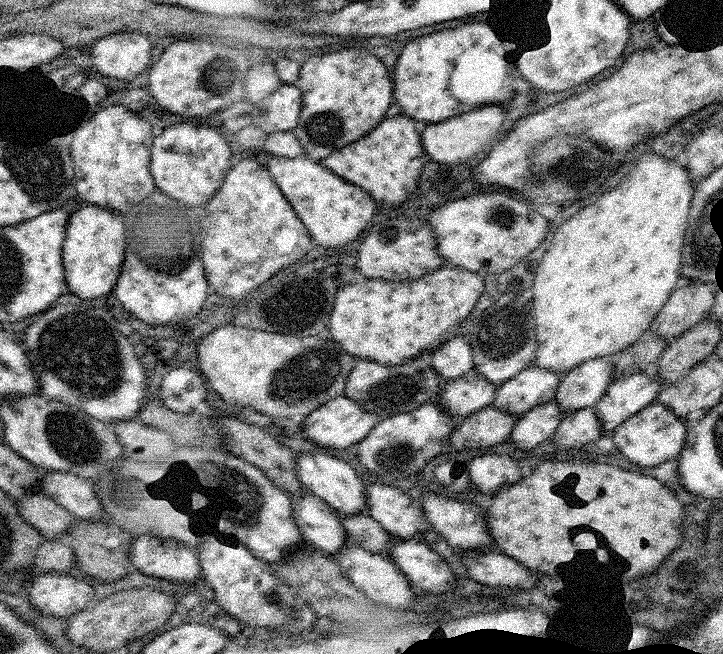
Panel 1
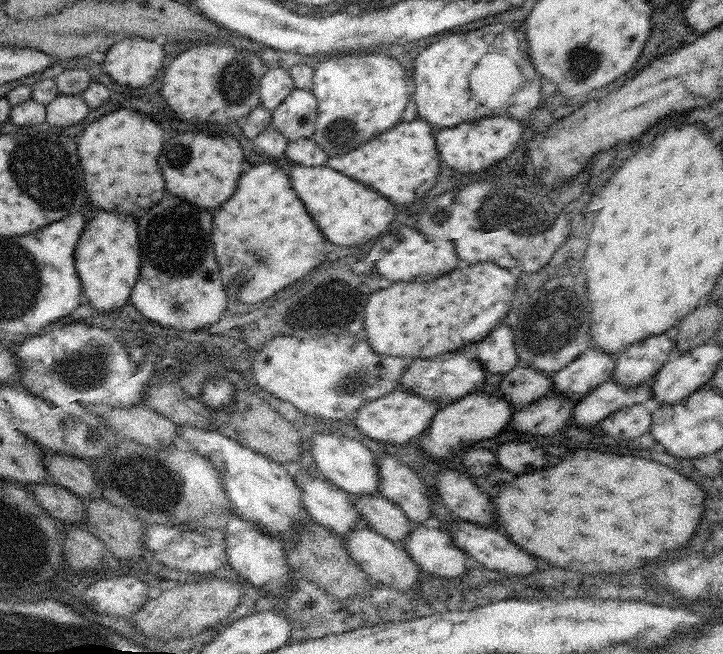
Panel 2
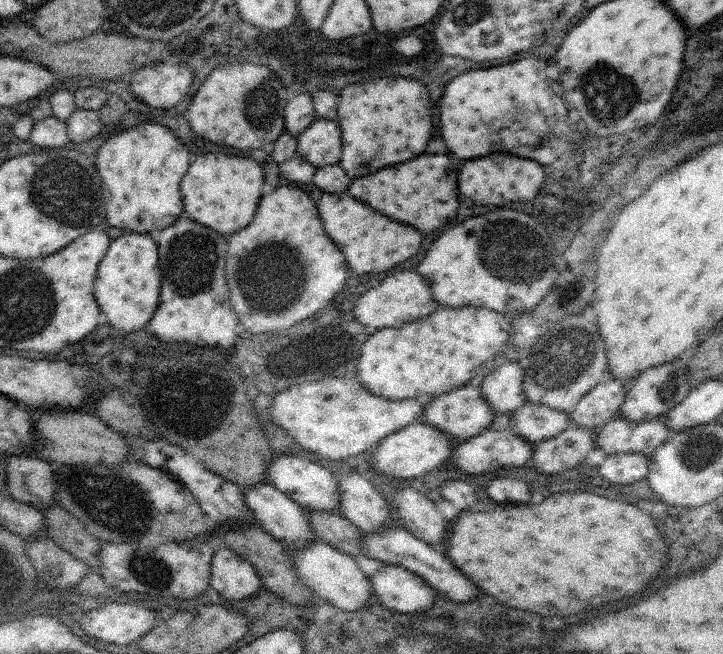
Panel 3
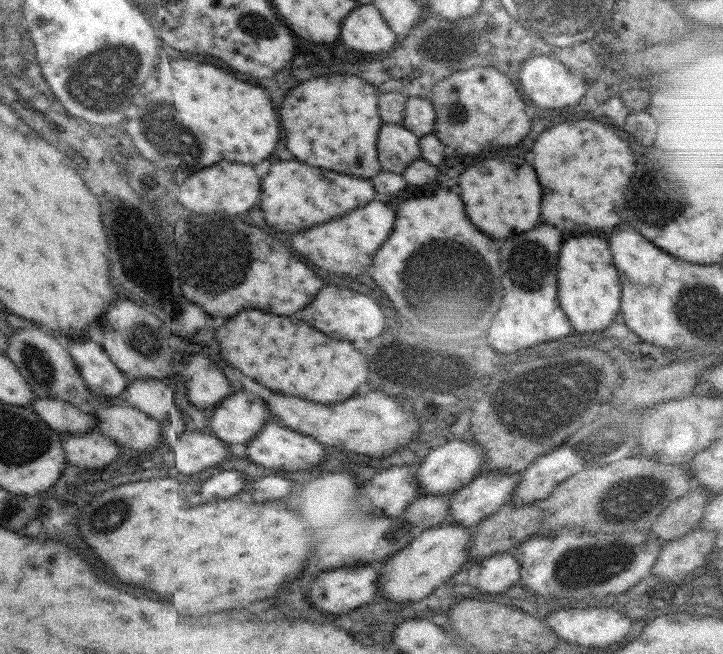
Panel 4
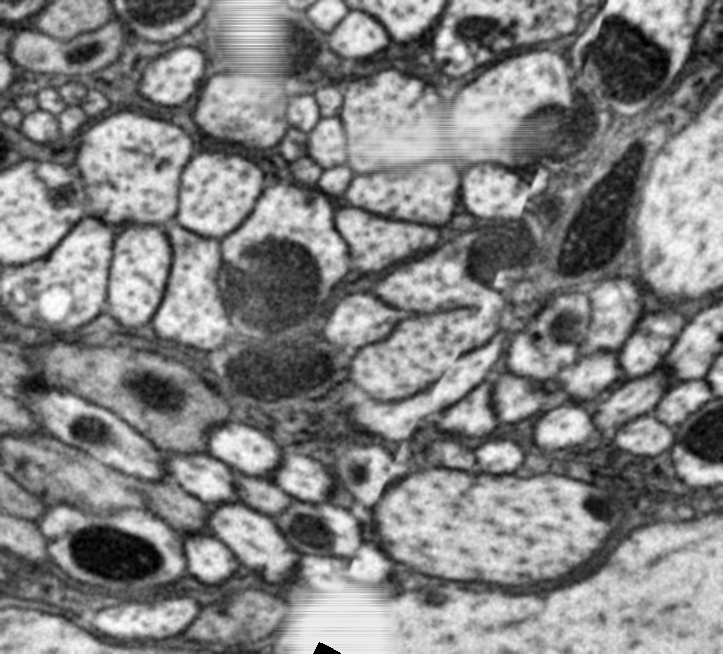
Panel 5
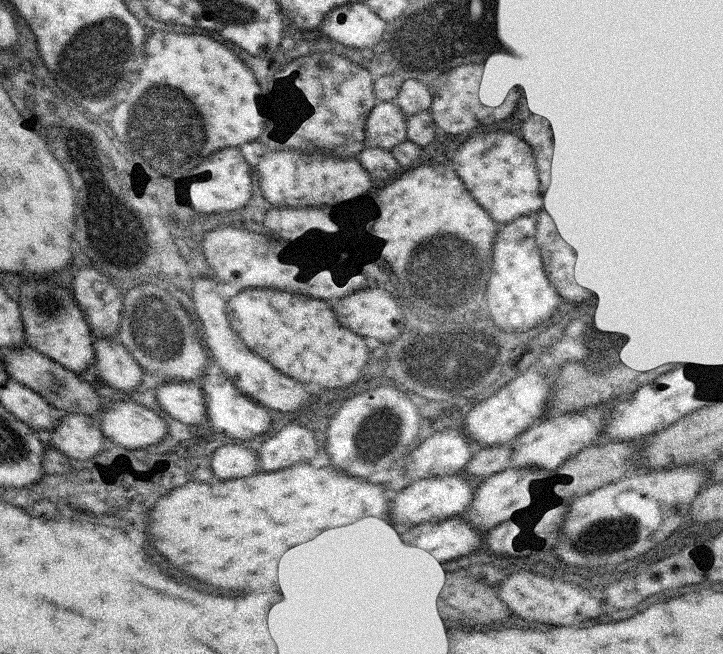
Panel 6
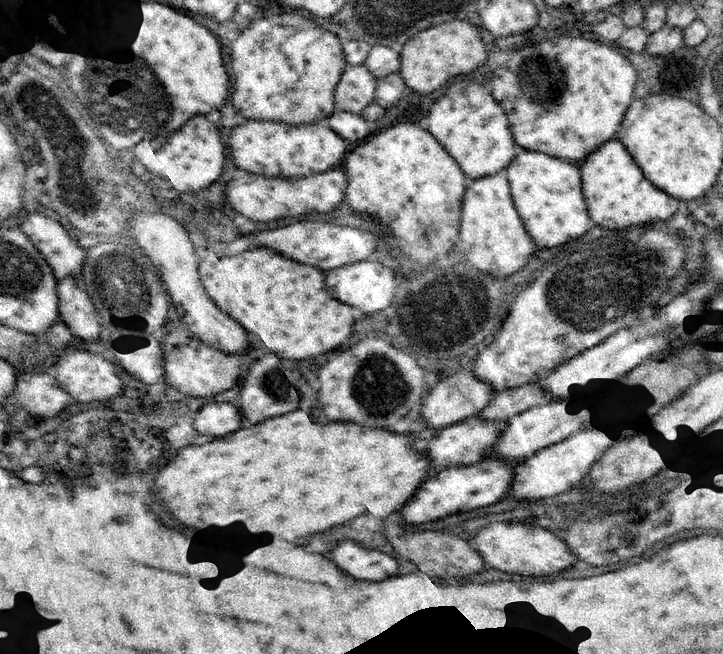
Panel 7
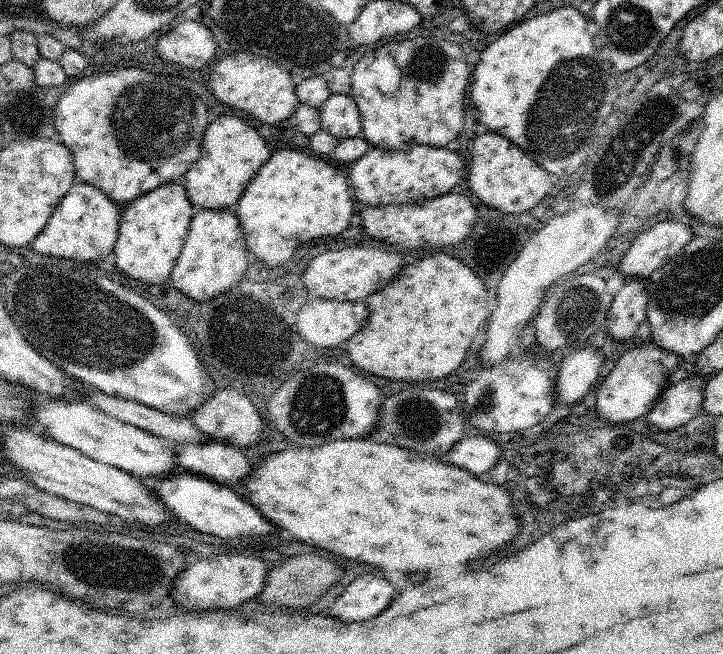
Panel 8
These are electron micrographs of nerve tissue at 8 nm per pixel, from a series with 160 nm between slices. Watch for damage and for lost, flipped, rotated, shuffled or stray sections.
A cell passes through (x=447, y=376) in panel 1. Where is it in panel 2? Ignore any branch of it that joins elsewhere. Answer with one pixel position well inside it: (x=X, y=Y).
(x=498, y=353)

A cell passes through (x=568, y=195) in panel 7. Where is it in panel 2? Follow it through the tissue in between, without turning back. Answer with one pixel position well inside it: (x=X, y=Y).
(x=108, y=259)

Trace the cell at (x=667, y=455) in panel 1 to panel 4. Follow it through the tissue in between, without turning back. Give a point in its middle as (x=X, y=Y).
(x=16, y=450)

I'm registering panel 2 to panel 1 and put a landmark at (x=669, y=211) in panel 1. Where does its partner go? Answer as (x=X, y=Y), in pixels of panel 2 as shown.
(x=701, y=208)

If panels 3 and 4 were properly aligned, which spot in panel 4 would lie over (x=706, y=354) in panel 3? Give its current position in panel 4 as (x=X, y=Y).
(x=16, y=345)

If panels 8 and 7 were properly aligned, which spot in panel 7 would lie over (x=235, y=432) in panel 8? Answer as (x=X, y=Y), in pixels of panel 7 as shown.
(x=475, y=394)

